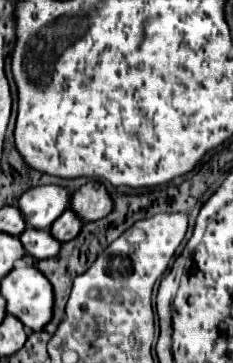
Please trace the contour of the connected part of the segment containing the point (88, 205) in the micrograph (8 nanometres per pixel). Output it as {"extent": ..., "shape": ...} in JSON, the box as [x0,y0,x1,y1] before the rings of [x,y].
{"extent":[70,182,112,222],"shape":[[[88,182],[72,194],[70,210],[74,210],[82,222],[94,222],[112,210],[112,200],[100,182]]]}

